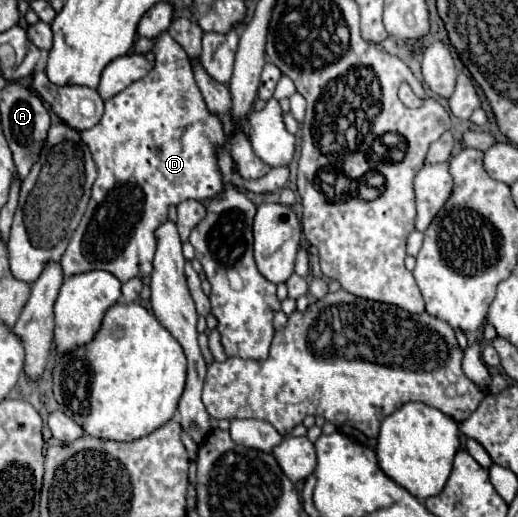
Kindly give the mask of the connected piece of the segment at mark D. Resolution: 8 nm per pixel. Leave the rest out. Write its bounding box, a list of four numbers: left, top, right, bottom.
[60,33,226,283]

